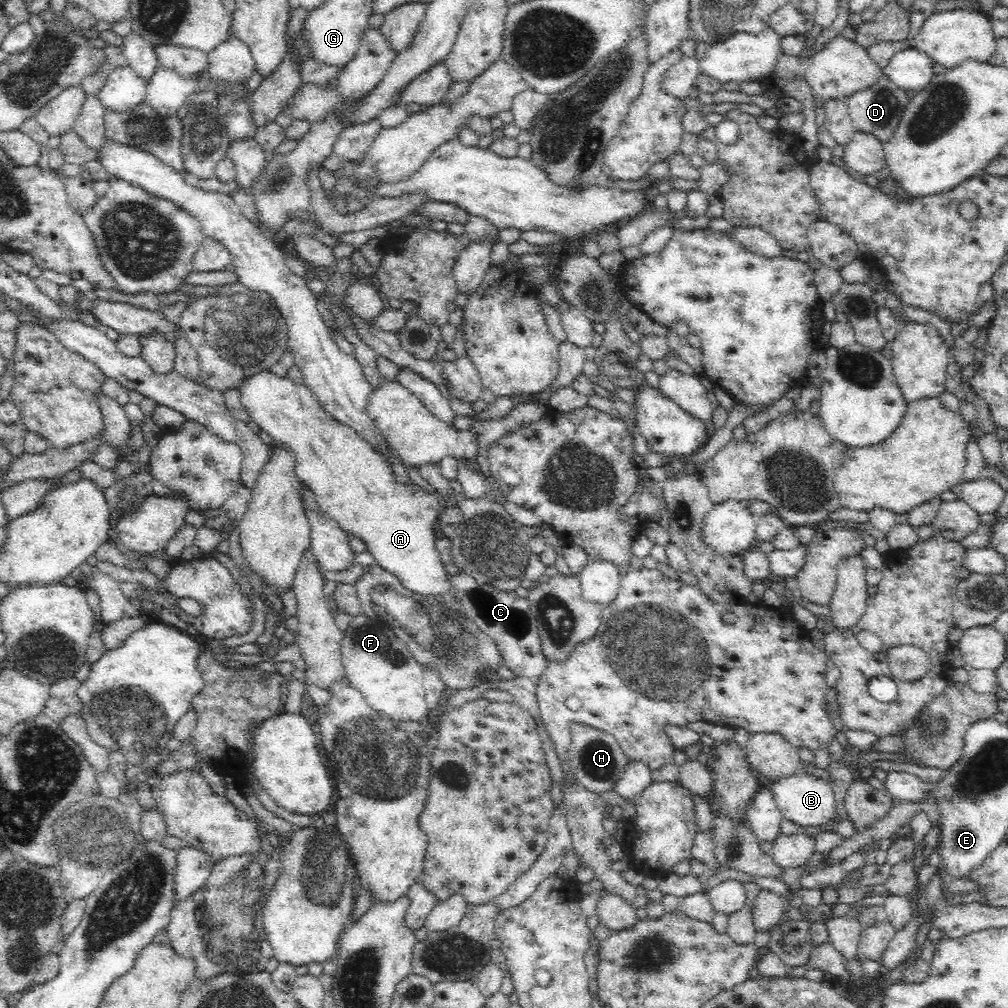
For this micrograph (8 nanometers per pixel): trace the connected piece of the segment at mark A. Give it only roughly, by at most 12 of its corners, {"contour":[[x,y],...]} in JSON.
{"contour":[[305,384],[236,389],[325,514],[404,587],[455,608],[443,507],[400,487]]}

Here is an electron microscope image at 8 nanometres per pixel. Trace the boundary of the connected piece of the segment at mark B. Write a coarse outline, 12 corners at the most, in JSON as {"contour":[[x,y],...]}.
{"contour":[[804,768],[771,787],[783,817],[831,827],[830,783]]}

